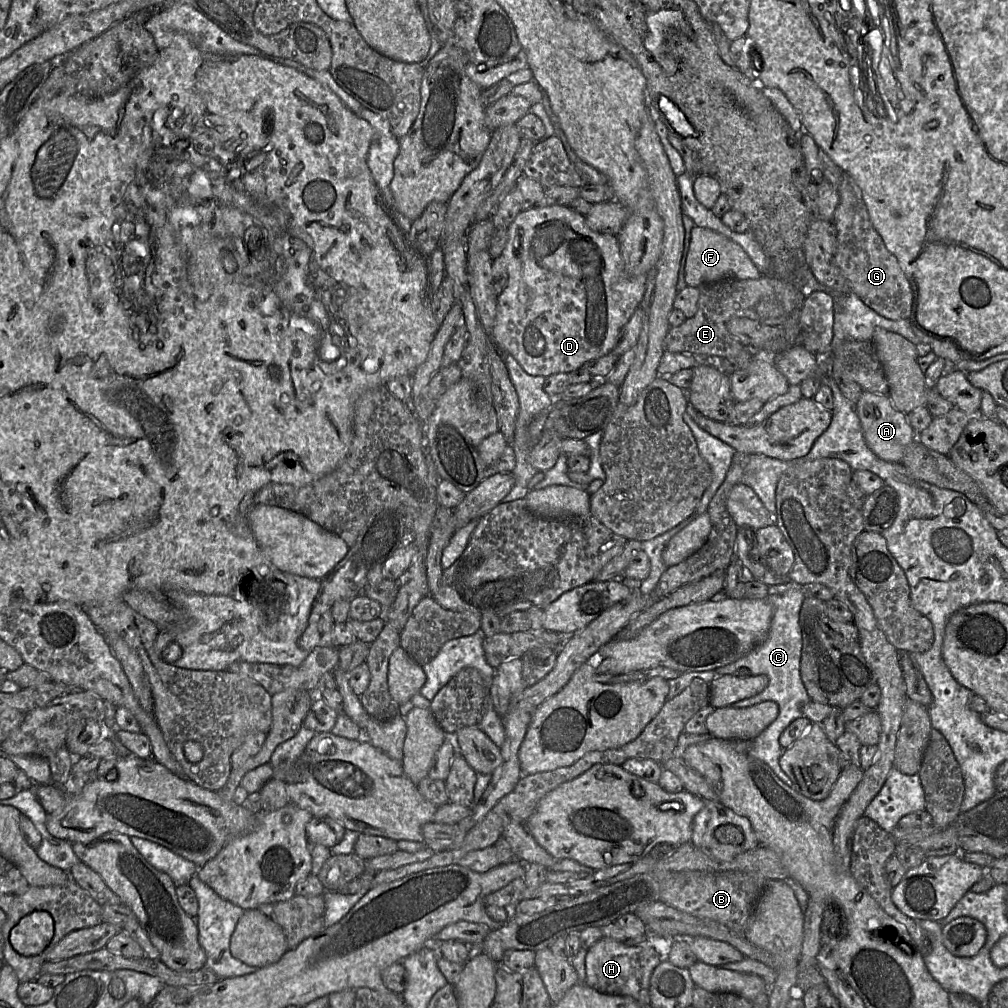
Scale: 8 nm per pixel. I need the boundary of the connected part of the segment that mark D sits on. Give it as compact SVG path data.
M535 206L520 211L508 227L508 239L501 255L505 257L508 278L504 290L497 298L496 317L491 337L500 351L511 354L523 370L532 376L547 377L561 372L570 373L583 367L586 362L610 353L615 347L622 329L641 305L644 297L646 275L631 277L625 273L617 237L591 230L587 226L585 217L569 206Z

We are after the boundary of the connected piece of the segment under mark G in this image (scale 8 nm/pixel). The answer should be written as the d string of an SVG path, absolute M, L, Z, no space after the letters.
M844 171L838 193L839 203L831 221L837 230L834 261L847 280L849 291L887 319L911 318L913 296L910 283L902 272L897 258L888 251L881 236L873 227L860 187Z

